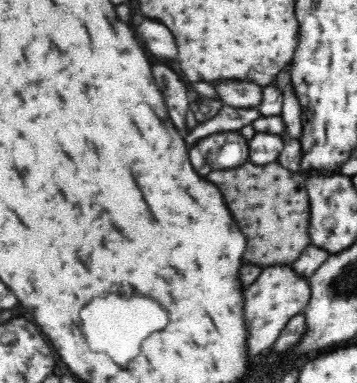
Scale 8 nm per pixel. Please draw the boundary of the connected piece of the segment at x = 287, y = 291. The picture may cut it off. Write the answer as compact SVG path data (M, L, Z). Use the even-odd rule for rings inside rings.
M276 264L262 268L258 279L244 291L244 315L248 330L250 355L262 354L274 345L292 317L302 314L310 301L310 284L304 276L298 276L291 265Z

